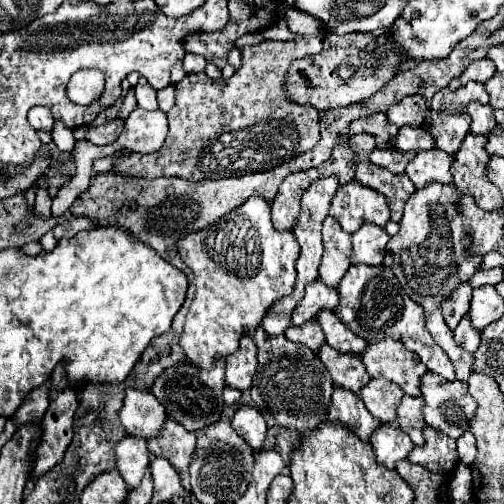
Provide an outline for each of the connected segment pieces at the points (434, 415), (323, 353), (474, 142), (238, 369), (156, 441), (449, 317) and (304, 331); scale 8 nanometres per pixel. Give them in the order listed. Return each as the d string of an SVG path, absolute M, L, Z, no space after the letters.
M431 371L421 377L421 397L425 401L423 417L427 425L453 439L467 431L469 419L477 409L465 381L447 381Z
M323 345L317 351L317 357L323 361L323 365L327 367L331 379L335 385L345 387L353 393L359 393L361 387L365 387L365 383L369 383L369 375L361 363L359 355L351 355L351 353L339 353L329 345Z
M469 133L453 157L455 161L451 165L451 175L457 187L469 191L469 195L477 199L477 205L491 211L501 207L501 193L485 179L485 165L489 161L485 143L485 135Z
M249 333L241 337L239 349L229 357L225 357L225 361L227 361L227 385L239 391L249 389L257 369L257 351Z
M167 417L161 429L161 435L149 437L147 441L149 453L153 457L169 459L177 471L187 471L191 463L191 453L195 451L195 435L189 433L181 423Z
M467 281L467 283L457 285L453 289L453 293L441 303L445 323L447 323L447 327L451 331L455 331L455 327L459 325L459 321L467 315L467 311L469 311L469 295L471 295L471 285Z
M311 319L311 321L307 321L307 323L299 325L299 327L293 327L293 325L291 325L291 327L285 331L285 337L287 337L289 341L301 343L301 345L313 349L313 351L317 351L317 349L325 343L325 335L323 335L321 325L317 323L317 319Z

